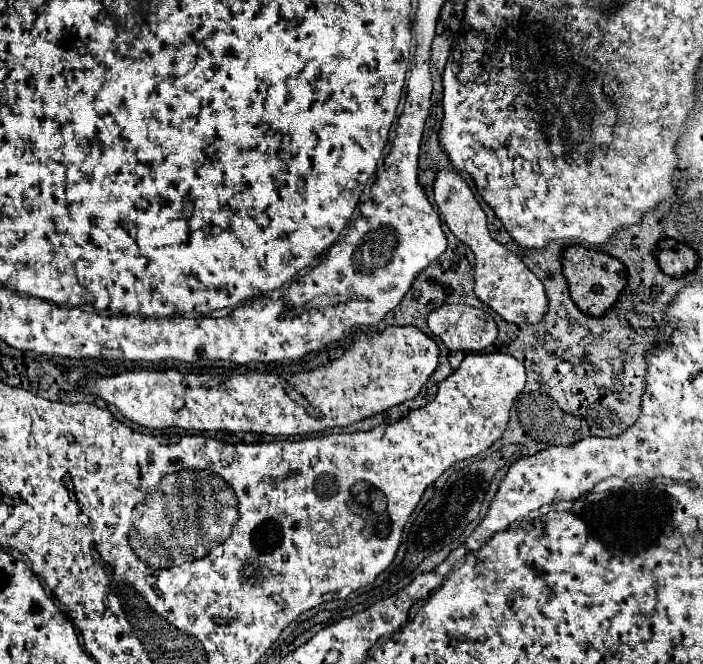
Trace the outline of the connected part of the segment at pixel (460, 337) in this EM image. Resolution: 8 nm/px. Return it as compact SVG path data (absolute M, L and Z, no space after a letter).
M443 305L427 315L429 331L451 351L481 351L497 339L497 325L487 311L469 305Z

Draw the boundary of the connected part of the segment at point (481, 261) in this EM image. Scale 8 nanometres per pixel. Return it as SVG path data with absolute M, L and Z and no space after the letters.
M439 171L435 177L435 203L439 211L445 217L447 227L453 231L457 239L461 239L465 245L469 245L475 253L477 265L475 265L475 293L477 297L491 307L497 315L510 323L529 323L537 325L541 323L547 309L549 299L545 293L543 283L525 267L525 263L511 253L501 243L493 241L487 231L487 221L481 205L473 197L467 183L453 171Z

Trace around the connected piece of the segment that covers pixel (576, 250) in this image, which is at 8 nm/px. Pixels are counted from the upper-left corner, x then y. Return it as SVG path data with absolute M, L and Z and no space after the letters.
M571 245L565 249L563 271L565 271L567 283L569 283L571 299L583 313L587 313L591 317L603 317L617 303L619 295L623 293L623 289L627 285L625 265L621 261L617 261L615 257L611 257L603 251L583 249L579 245Z

